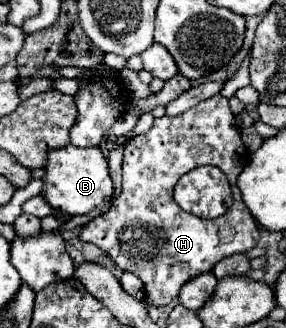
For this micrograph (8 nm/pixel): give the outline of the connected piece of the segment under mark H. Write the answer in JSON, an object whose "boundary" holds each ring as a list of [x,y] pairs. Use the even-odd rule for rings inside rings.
{"boundary":[[[216,95],[208,101],[202,101],[200,105],[192,107],[190,111],[176,115],[176,117],[162,117],[154,121],[154,127],[144,133],[144,135],[136,135],[134,139],[130,139],[124,145],[124,161],[122,161],[122,191],[118,195],[118,199],[114,201],[112,209],[96,219],[92,219],[90,223],[86,223],[82,227],[84,237],[80,233],[80,239],[94,243],[96,247],[100,247],[122,271],[130,271],[136,277],[142,279],[144,283],[144,305],[150,307],[162,307],[172,303],[182,285],[186,281],[190,281],[192,277],[200,275],[200,273],[208,273],[214,269],[216,261],[234,255],[234,253],[246,253],[248,249],[256,247],[258,243],[258,225],[256,221],[252,221],[252,215],[248,213],[248,209],[242,205],[242,197],[240,197],[240,189],[236,187],[236,177],[240,175],[240,171],[246,165],[248,159],[248,149],[244,147],[242,139],[240,139],[240,129],[236,127],[236,115],[230,111],[228,99],[222,95]],[[202,165],[214,165],[220,167],[222,173],[226,175],[226,179],[230,181],[232,187],[232,195],[234,195],[234,203],[232,207],[216,217],[216,219],[202,219],[196,217],[184,209],[180,209],[172,197],[172,191],[178,183],[178,179],[194,169],[194,167],[202,167]],[[220,235],[230,235],[228,241],[224,241]]]}

